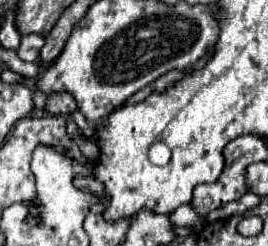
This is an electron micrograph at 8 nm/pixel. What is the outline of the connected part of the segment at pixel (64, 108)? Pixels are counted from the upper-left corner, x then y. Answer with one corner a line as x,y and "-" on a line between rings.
54,93
48,97
46,111
52,115
72,115
76,111
76,101
68,93

